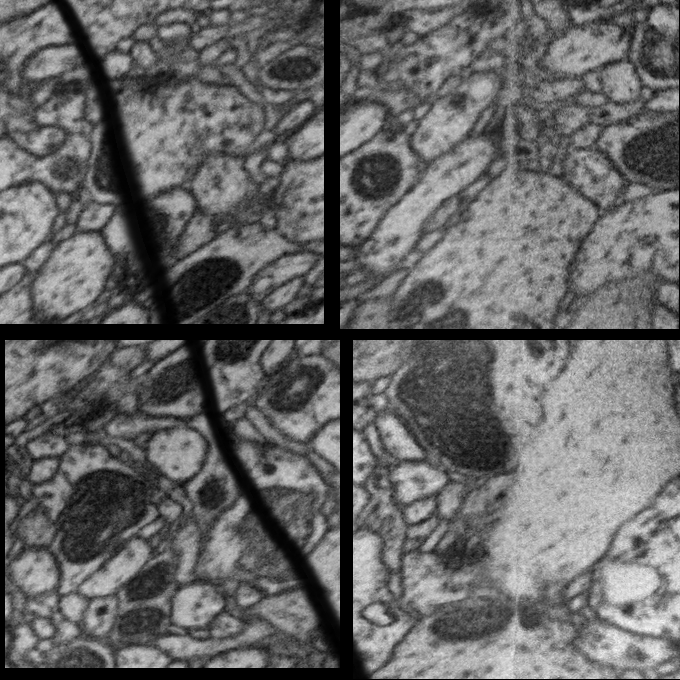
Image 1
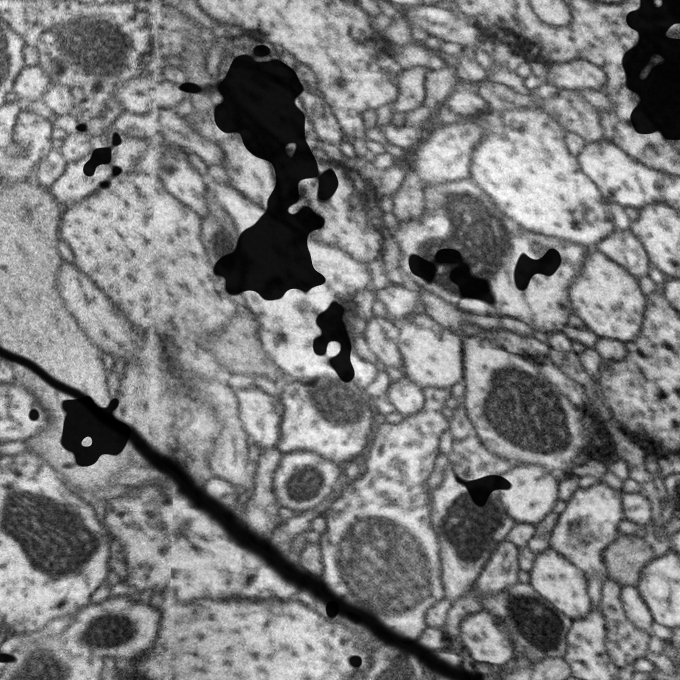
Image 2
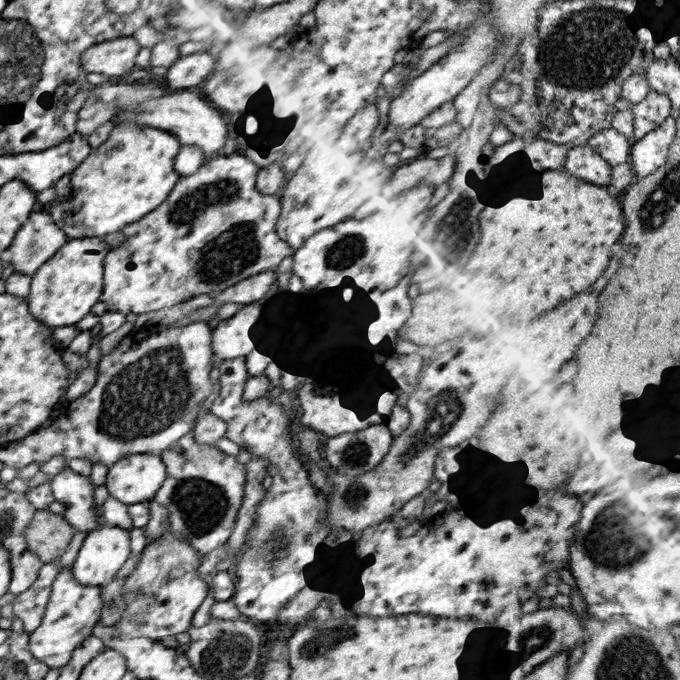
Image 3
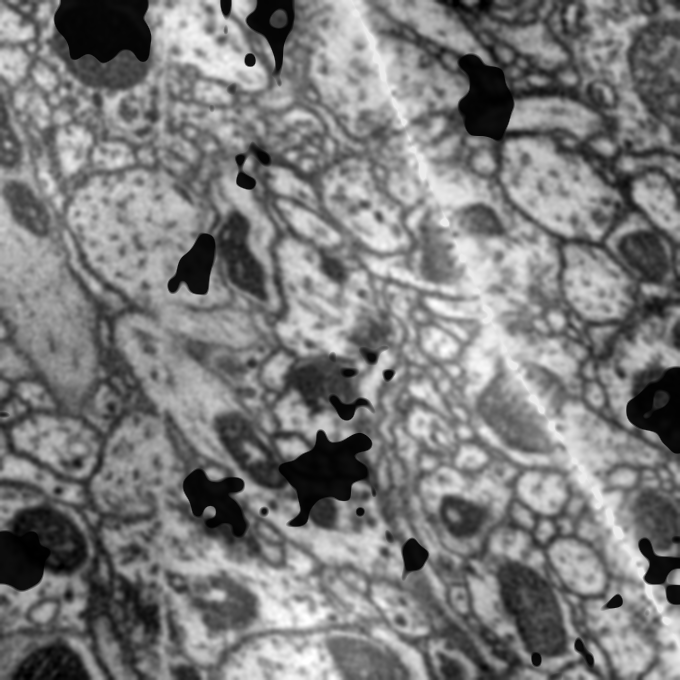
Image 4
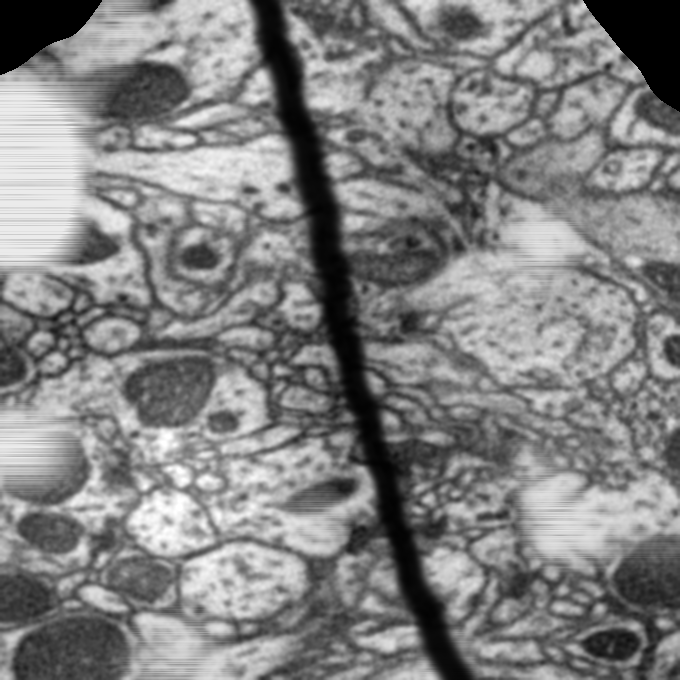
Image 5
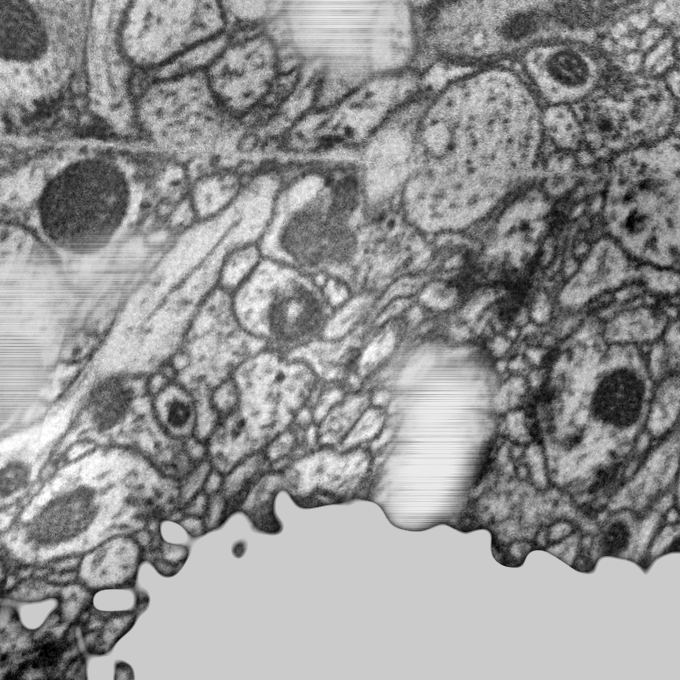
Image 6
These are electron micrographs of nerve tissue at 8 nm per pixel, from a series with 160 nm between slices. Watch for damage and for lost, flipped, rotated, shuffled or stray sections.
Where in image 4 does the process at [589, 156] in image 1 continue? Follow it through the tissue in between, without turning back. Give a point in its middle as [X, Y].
[107, 155]

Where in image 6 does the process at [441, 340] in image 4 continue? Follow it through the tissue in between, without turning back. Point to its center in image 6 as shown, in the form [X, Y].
[368, 428]

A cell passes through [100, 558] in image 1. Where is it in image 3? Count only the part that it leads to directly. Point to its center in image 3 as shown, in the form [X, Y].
[70, 489]

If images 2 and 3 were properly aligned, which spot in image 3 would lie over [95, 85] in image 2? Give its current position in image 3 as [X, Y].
[586, 85]

